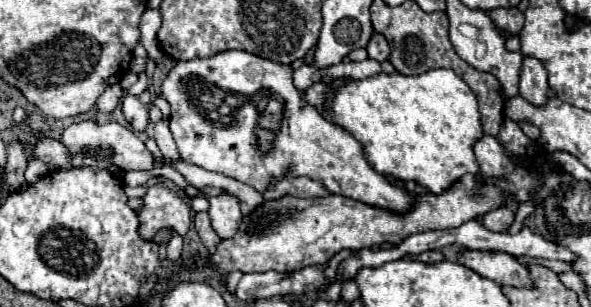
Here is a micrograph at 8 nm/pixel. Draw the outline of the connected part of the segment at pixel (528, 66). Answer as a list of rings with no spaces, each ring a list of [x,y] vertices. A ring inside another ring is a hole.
[[[523,56],[523,64],[521,64],[521,80],[519,80],[519,94],[535,104],[541,106],[547,102],[547,92],[549,84],[547,84],[547,70],[545,66],[533,58],[533,56]]]

